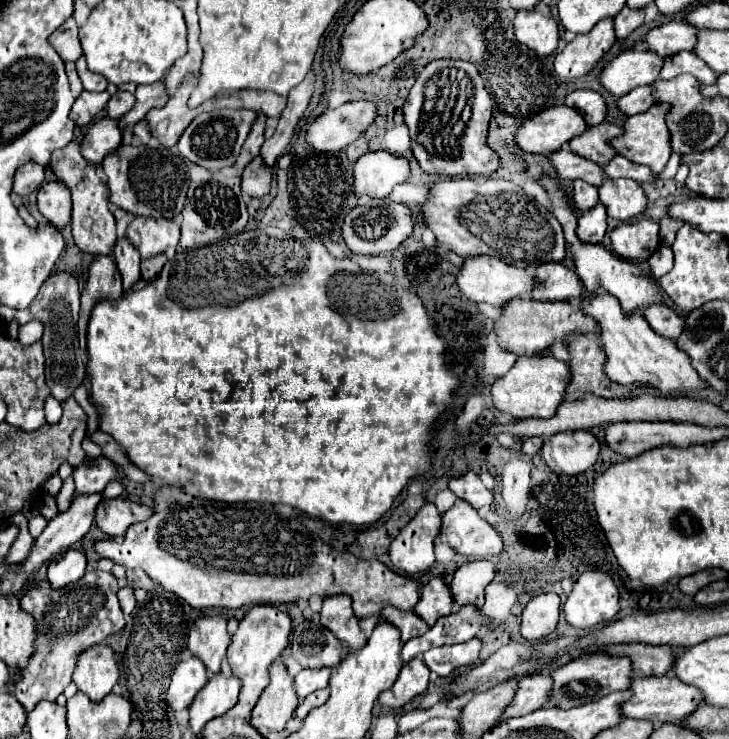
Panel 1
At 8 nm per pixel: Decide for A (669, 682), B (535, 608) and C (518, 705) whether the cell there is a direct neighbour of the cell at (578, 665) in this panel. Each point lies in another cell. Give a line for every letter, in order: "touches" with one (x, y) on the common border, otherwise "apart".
A: touches (630, 682)
B: apart
C: touches (550, 689)

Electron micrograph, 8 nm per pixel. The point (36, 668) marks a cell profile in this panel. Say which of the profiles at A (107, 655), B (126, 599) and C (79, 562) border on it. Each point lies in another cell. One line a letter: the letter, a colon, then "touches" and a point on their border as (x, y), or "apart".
A: touches (78, 657)
B: touches (119, 602)
C: touches (67, 584)

